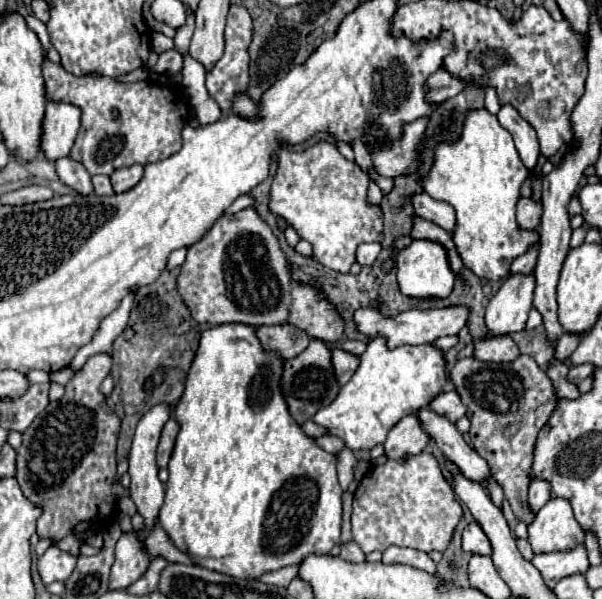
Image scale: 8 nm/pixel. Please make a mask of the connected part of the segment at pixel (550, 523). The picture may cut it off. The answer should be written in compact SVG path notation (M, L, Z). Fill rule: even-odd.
M549 499L535 515L535 521L527 527L529 541L535 553L567 551L583 543L585 531L577 523L567 499Z

